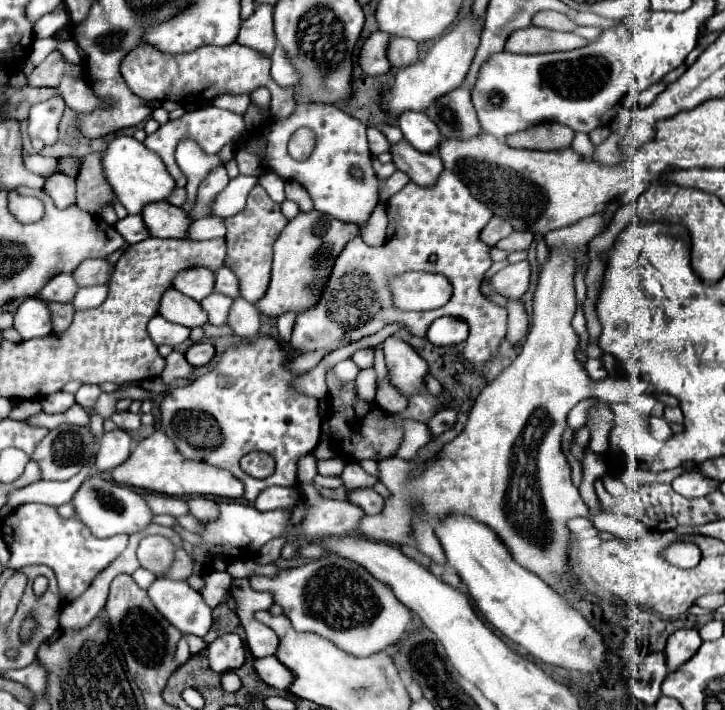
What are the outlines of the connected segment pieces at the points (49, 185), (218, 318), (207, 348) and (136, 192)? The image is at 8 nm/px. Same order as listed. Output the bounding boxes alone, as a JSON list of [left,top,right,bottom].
[[44,174,76,208],[200,292,232,326],[186,342,216,366],[102,136,176,214]]

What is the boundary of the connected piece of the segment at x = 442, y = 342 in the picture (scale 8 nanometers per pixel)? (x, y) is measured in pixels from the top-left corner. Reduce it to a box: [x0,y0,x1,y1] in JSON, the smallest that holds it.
[426,316,468,346]

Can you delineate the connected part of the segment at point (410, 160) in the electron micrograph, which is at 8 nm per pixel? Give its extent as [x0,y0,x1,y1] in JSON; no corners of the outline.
[392,140,444,186]

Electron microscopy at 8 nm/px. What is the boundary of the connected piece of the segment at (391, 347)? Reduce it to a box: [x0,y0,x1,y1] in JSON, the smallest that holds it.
[382,336,428,396]

